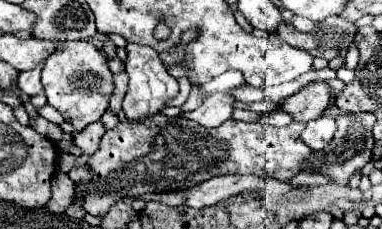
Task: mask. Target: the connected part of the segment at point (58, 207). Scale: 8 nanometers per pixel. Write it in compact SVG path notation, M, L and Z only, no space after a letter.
M59 172L55 178L53 178L53 196L51 196L51 202L47 204L47 208L51 212L65 212L75 200L75 182Z

